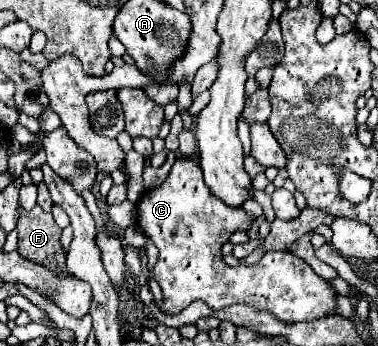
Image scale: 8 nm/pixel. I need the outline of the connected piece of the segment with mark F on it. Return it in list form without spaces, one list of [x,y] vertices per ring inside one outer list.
[[[18,203],[20,207],[20,213],[18,213],[18,253],[34,263],[40,263],[44,267],[48,267],[50,271],[54,271],[56,275],[62,275],[62,277],[68,277],[64,271],[66,271],[66,255],[60,247],[60,233],[62,229],[54,223],[52,215],[42,211],[38,205],[32,209],[32,211],[24,211],[22,205]]]

